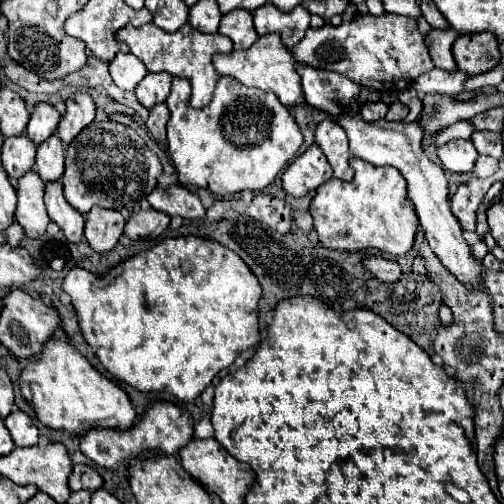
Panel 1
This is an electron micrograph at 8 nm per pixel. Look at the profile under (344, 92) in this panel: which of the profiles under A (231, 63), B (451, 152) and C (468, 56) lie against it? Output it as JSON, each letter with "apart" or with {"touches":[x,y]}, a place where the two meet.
{"A":{"touches":[300,79]},"B":"apart","C":"apart"}

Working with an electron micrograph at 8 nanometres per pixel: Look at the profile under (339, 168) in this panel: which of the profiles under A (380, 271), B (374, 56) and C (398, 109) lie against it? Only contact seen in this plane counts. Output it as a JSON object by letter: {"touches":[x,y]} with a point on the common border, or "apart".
{"A":"apart","B":"apart","C":"apart"}

